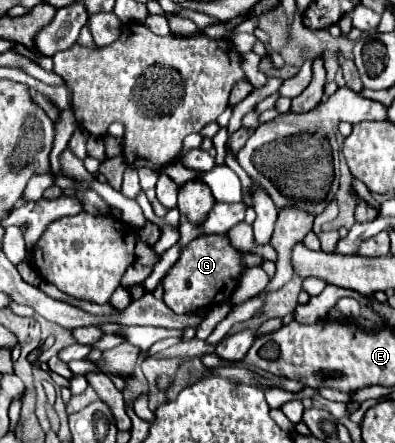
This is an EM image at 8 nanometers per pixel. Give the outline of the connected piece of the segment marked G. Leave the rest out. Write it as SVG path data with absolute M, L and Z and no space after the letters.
M204 234L182 248L178 262L162 278L164 304L176 314L192 314L230 300L244 272L242 252L230 244L227 234Z

